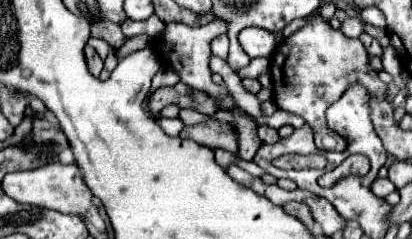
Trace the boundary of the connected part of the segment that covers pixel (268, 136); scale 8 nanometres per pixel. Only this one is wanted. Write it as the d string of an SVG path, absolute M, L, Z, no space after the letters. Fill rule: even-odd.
M266 125L257 129L257 135L265 144L275 144L280 139L277 130Z

